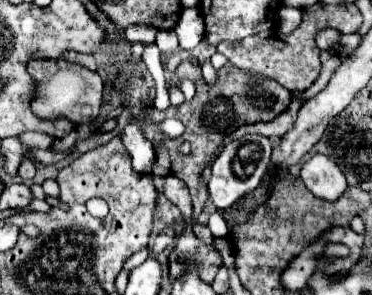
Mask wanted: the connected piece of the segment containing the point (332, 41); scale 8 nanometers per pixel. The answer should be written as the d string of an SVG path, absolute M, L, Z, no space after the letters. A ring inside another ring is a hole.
M322 30L318 34L318 38L316 38L316 44L318 44L320 50L338 50L338 52L344 54L346 48L342 48L338 44L338 38L340 38L340 34L336 30Z

